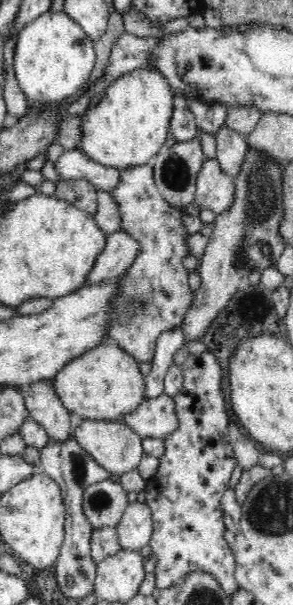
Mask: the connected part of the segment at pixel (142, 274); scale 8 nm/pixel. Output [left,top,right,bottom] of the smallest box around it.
[103,163,194,363]

